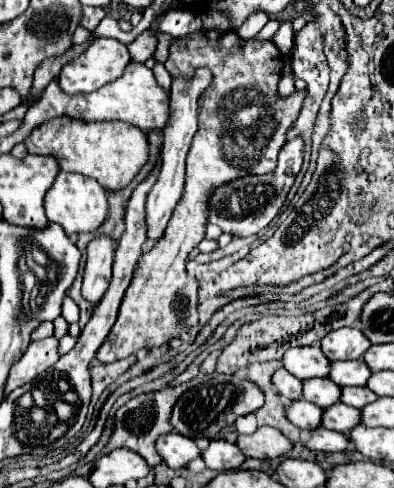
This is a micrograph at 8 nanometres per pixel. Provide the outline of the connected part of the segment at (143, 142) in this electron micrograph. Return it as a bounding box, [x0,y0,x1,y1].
[25,116,149,192]

